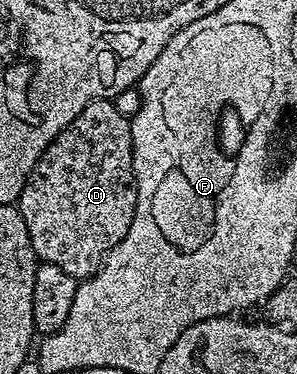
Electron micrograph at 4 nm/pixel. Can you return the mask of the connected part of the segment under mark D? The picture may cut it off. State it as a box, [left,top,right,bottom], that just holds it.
[18,98,136,280]

